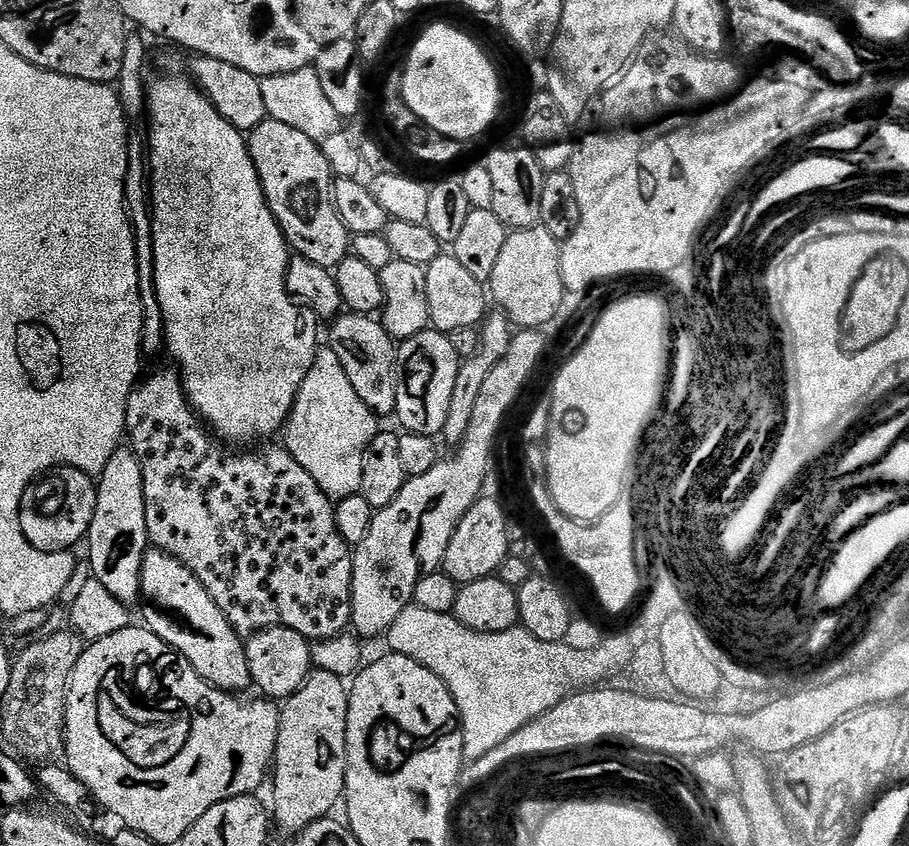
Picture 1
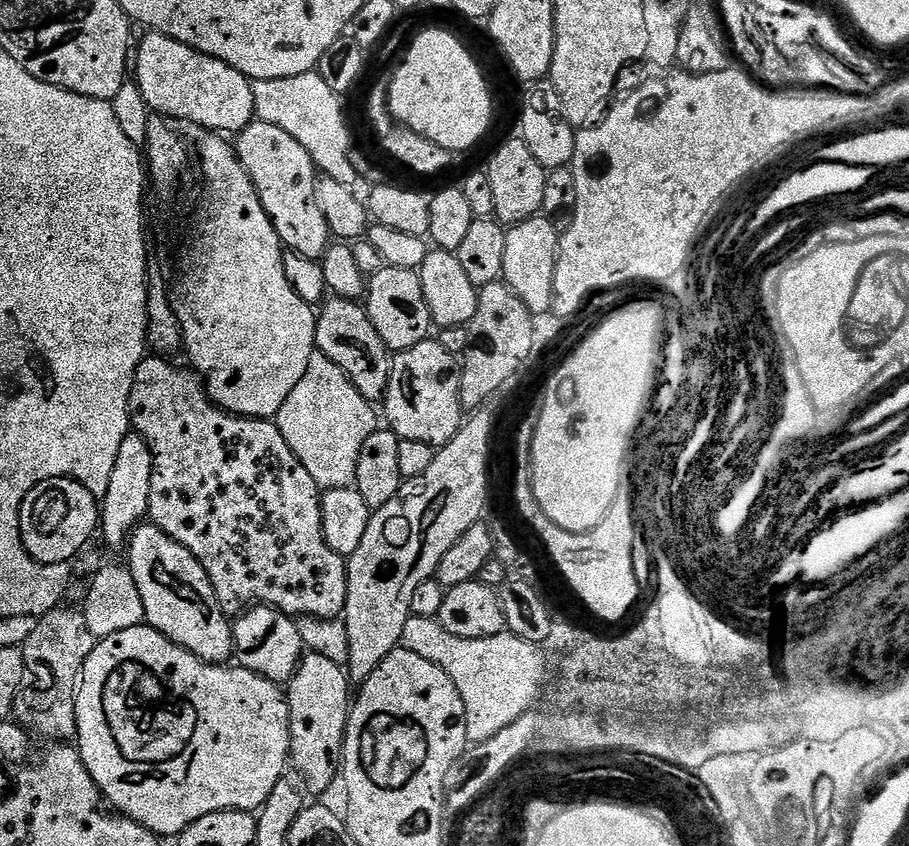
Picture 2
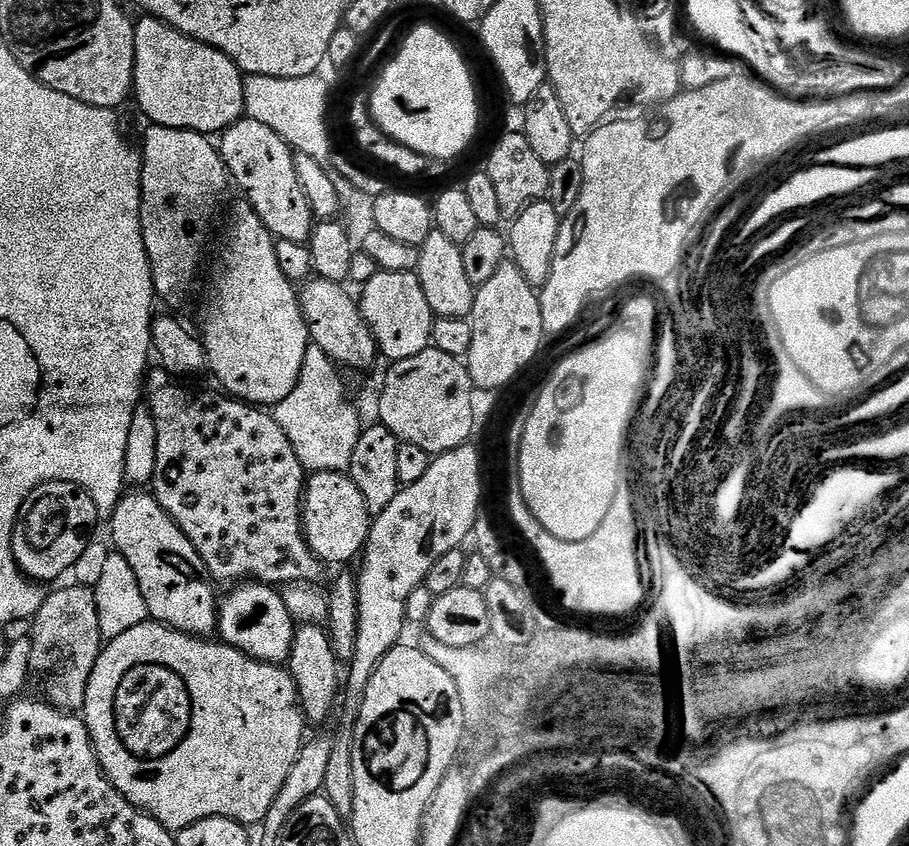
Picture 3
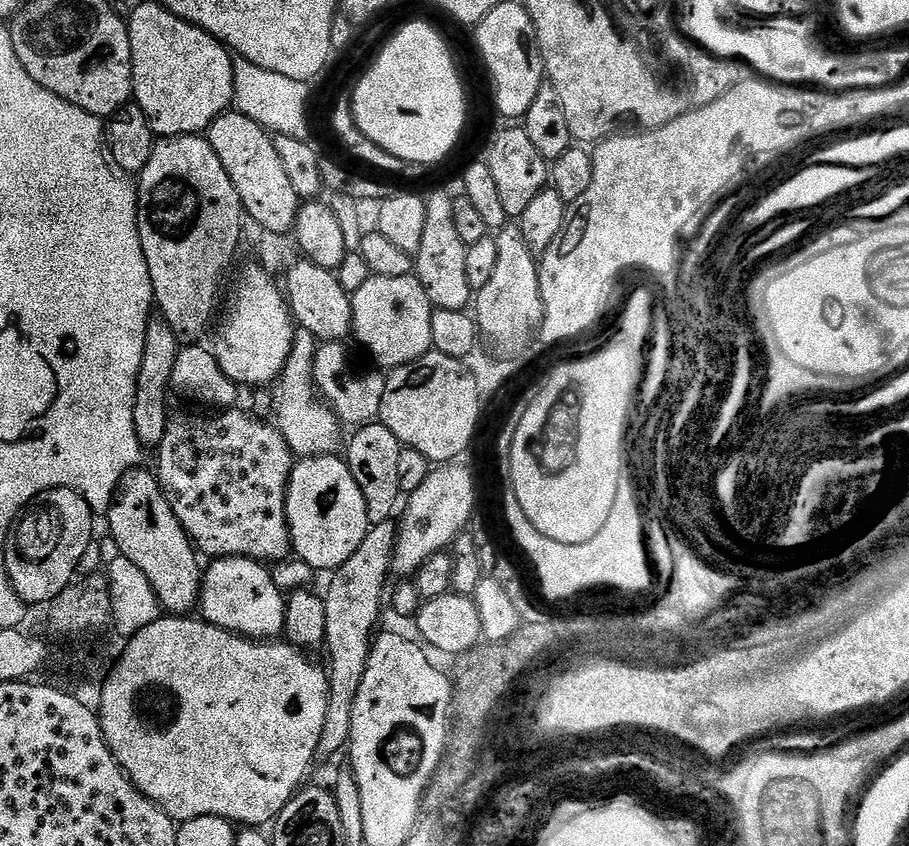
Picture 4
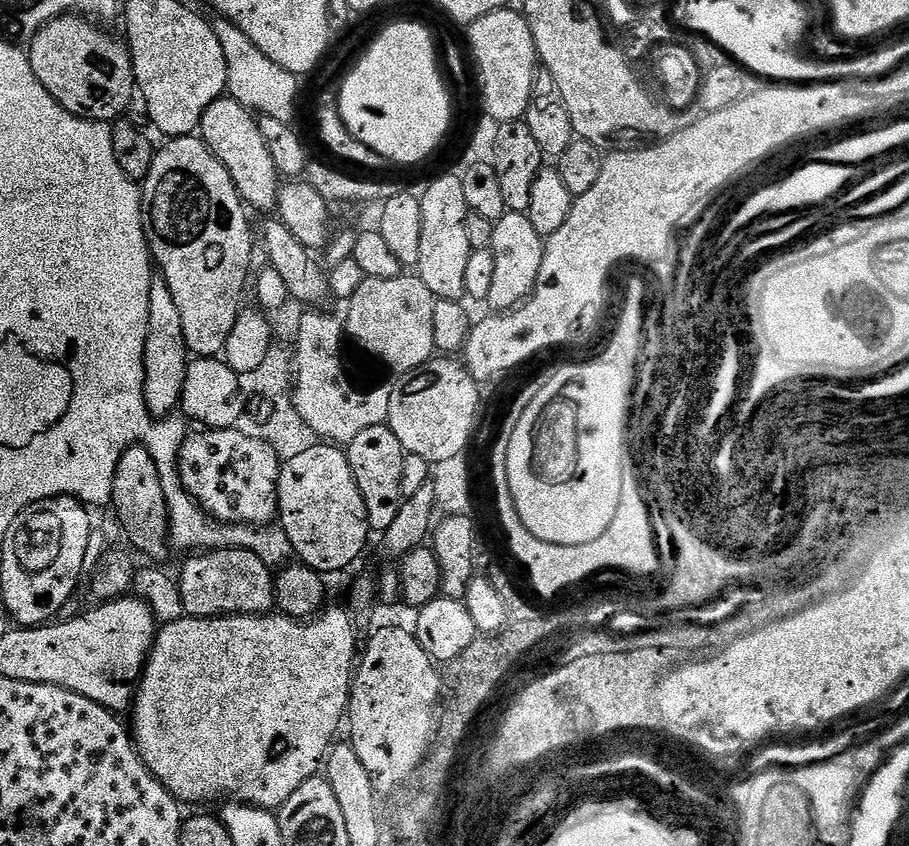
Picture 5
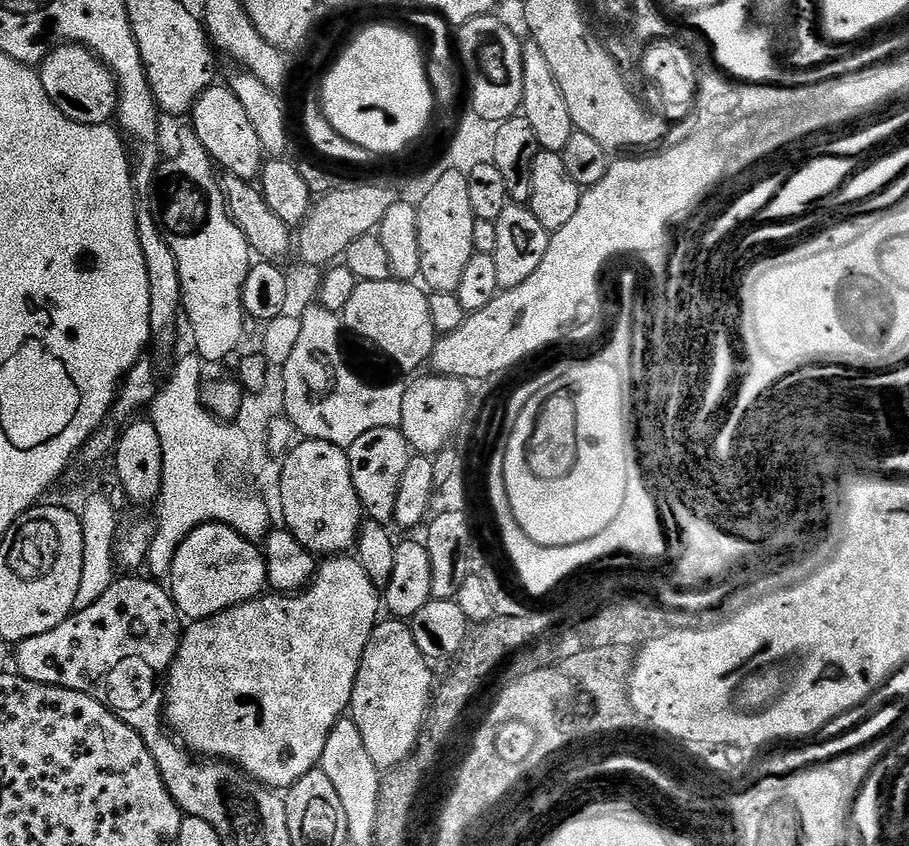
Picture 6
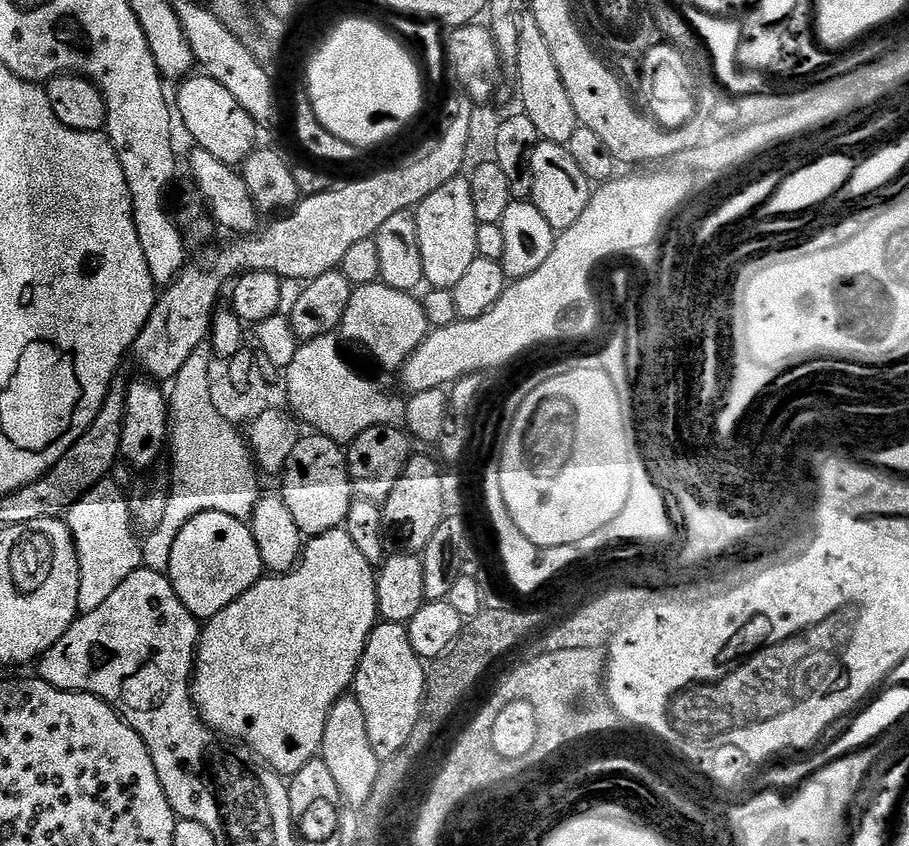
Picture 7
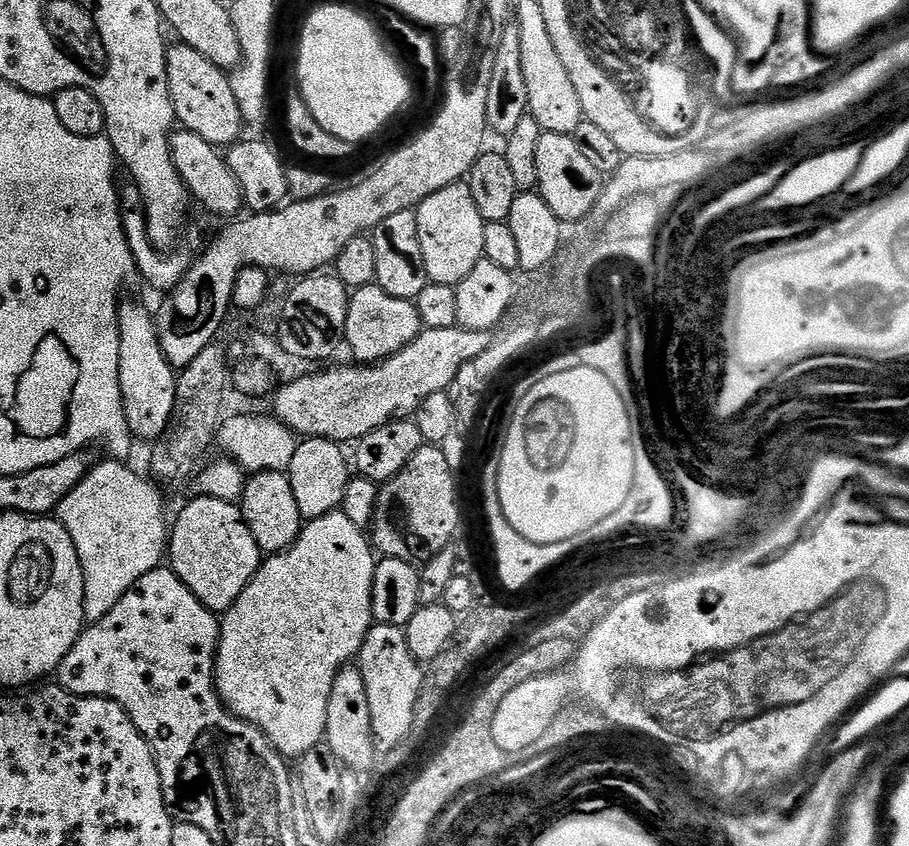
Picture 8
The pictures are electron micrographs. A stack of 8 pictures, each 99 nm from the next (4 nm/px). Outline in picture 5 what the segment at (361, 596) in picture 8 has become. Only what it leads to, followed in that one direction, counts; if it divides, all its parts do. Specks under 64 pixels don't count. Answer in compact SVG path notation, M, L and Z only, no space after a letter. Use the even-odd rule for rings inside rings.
M328 606L323 609L322 615L319 618L313 618L307 622L303 620L295 620L294 618L290 618L283 614L261 614L259 616L237 616L235 614L225 614L222 616L213 616L211 618L185 615L183 619L165 623L163 627L157 631L156 641L152 643L152 653L148 655L148 663L144 666L144 671L140 677L140 683L134 697L134 703L130 708L130 717L132 716L132 724L130 720L130 735L136 745L136 749L140 751L142 762L146 762L150 774L154 774L154 778L158 778L158 782L162 782L162 786L166 791L185 805L204 804L207 800L221 799L220 801L223 801L225 798L235 798L237 801L245 804L255 804L257 808L266 808L269 810L280 809L280 807L288 801L290 794L294 794L294 790L298 790L298 786L302 786L302 782L312 779L313 776L317 775L317 773L321 771L322 765L325 763L326 757L328 756L330 749L333 747L334 741L337 739L337 737L335 738L336 731L339 730L340 723L342 725L345 723L348 701L350 699L350 689L354 679L354 665L358 660L358 648L356 652L356 624L352 621L353 613L349 611L348 608L347 610L344 608L331 608L331 606Z

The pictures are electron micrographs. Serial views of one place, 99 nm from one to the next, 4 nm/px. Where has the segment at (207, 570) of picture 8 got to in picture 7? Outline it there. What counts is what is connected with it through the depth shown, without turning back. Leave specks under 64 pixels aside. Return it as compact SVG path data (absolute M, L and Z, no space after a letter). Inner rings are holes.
M207 512L190 518L166 555L166 575L174 586L174 594L178 594L182 606L201 622L210 621L214 614L226 610L230 602L246 594L246 590L257 584L266 572L251 527L238 518L230 518L230 514Z

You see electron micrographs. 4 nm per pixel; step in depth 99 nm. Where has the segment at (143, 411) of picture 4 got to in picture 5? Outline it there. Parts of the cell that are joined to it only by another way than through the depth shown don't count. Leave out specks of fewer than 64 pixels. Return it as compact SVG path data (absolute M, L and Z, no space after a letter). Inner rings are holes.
M162 278L153 279L150 286L150 322L146 330L144 351L144 397L151 416L164 418L181 407L189 363L190 353L186 339L183 338L177 303L170 294L167 282Z

